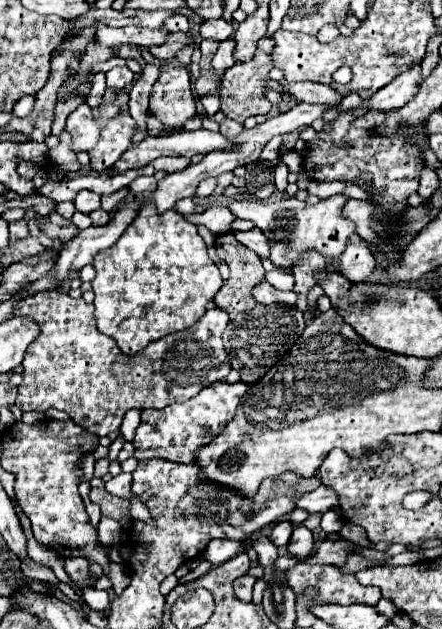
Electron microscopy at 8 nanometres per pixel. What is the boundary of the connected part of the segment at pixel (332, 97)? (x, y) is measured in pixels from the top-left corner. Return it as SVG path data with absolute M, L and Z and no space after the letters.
M287 83L285 89L297 103L307 101L317 105L327 105L329 109L339 105L343 99L343 95L339 95L335 89L331 89L329 85L319 85L319 83Z

